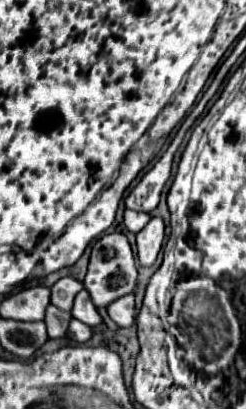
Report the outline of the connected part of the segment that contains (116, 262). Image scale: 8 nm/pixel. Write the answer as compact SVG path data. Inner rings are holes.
M114 231L114 233L106 233L104 237L100 237L94 243L92 253L90 253L90 265L88 265L88 273L86 273L84 285L86 285L94 305L96 307L106 307L112 301L120 299L122 295L128 295L128 293L134 291L136 275L138 275L138 269L136 269L136 263L134 263L134 255L132 255L130 243L128 243L124 233Z

